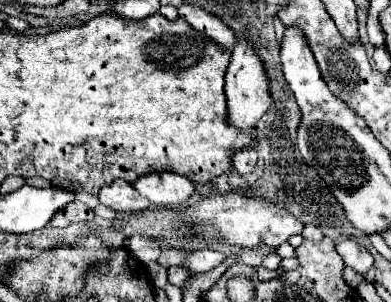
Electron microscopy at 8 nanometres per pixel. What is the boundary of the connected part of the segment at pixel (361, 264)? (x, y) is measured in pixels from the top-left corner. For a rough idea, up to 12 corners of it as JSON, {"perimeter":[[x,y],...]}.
{"perimeter":[[353,240],[337,244],[345,266],[365,276],[371,252]]}

